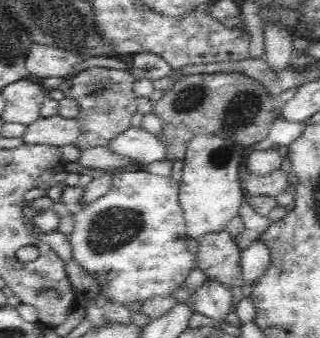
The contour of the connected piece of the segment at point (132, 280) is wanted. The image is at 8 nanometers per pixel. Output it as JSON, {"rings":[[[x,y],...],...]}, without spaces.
{"rings":[[[144,169],[117,173],[112,179],[110,191],[104,197],[100,197],[98,201],[94,201],[92,205],[86,205],[86,207],[79,209],[74,213],[74,219],[76,223],[74,223],[74,230],[72,230],[72,234],[69,237],[74,260],[78,262],[79,266],[82,266],[84,271],[87,271],[96,279],[97,284],[101,287],[101,291],[99,292],[104,292],[110,302],[123,305],[123,307],[128,309],[136,301],[146,301],[156,296],[162,296],[162,298],[164,296],[173,296],[174,291],[186,281],[186,277],[188,277],[190,271],[198,267],[196,255],[192,255],[187,249],[188,237],[185,233],[185,220],[179,201],[179,182],[171,178],[161,177],[161,175],[149,173]]]}

